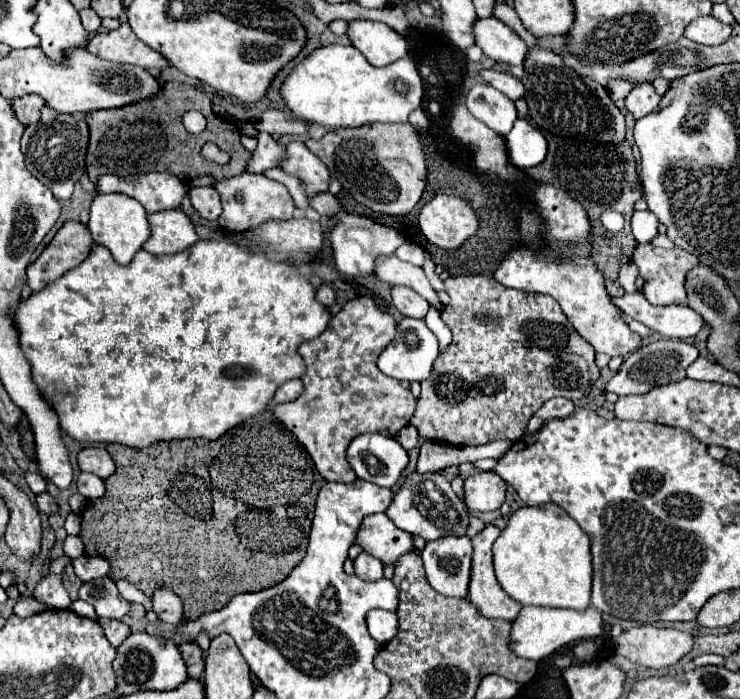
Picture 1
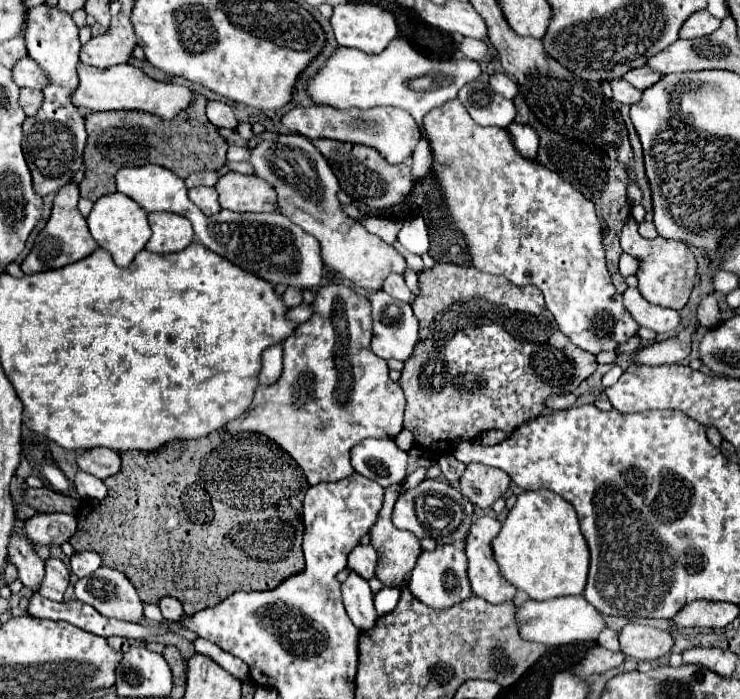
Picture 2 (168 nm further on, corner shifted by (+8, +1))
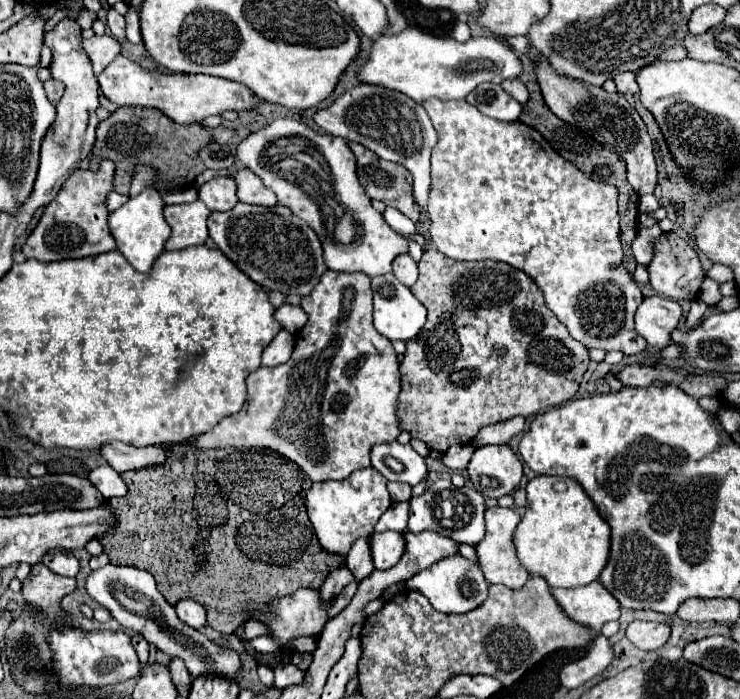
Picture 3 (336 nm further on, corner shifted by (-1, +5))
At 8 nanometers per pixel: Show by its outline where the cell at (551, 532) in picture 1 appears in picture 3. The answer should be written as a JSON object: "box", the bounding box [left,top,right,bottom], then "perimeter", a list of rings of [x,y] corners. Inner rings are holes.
{"box":[515,475,611,587],"perimeter":[[[537,475],[527,483],[527,507],[515,531],[515,547],[531,575],[541,575],[551,587],[579,587],[595,581],[609,559],[611,529],[599,517],[585,489],[569,477]]]}

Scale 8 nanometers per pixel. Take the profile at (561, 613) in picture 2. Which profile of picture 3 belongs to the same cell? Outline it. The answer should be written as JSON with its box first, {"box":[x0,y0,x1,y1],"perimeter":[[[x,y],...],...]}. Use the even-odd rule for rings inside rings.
{"box":[553,581,619,633],"perimeter":[[[599,581],[575,589],[553,589],[553,595],[573,621],[591,627],[595,633],[601,631],[603,623],[619,619],[617,599]]]}

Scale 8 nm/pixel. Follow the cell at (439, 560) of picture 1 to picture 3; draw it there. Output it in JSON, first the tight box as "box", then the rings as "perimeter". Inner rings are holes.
{"box":[407,555,489,615],"perimeter":[[[455,555],[455,557],[445,557],[437,563],[433,563],[431,567],[419,571],[413,579],[407,581],[407,587],[421,591],[437,611],[461,615],[461,613],[469,613],[469,611],[477,609],[479,605],[483,605],[483,601],[487,599],[489,583],[485,581],[479,565],[467,561],[461,555]]]}

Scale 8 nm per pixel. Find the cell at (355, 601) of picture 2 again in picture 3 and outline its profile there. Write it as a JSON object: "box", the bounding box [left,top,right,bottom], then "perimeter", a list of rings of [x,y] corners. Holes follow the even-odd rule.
{"box":[345,539,375,579],"perimeter":[[[357,539],[357,543],[353,543],[349,555],[345,557],[345,565],[351,569],[355,579],[363,579],[373,573],[375,567],[369,551],[369,539]]]}

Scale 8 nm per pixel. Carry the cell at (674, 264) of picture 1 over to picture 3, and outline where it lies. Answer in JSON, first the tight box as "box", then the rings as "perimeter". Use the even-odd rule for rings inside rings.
{"box":[647,231,705,301],"perimeter":[[[673,231],[661,233],[661,237],[655,241],[655,257],[649,263],[647,271],[649,271],[649,283],[655,289],[655,293],[661,297],[669,297],[673,301],[695,299],[703,283],[703,277],[705,277],[697,251],[687,241],[677,237]]]}

